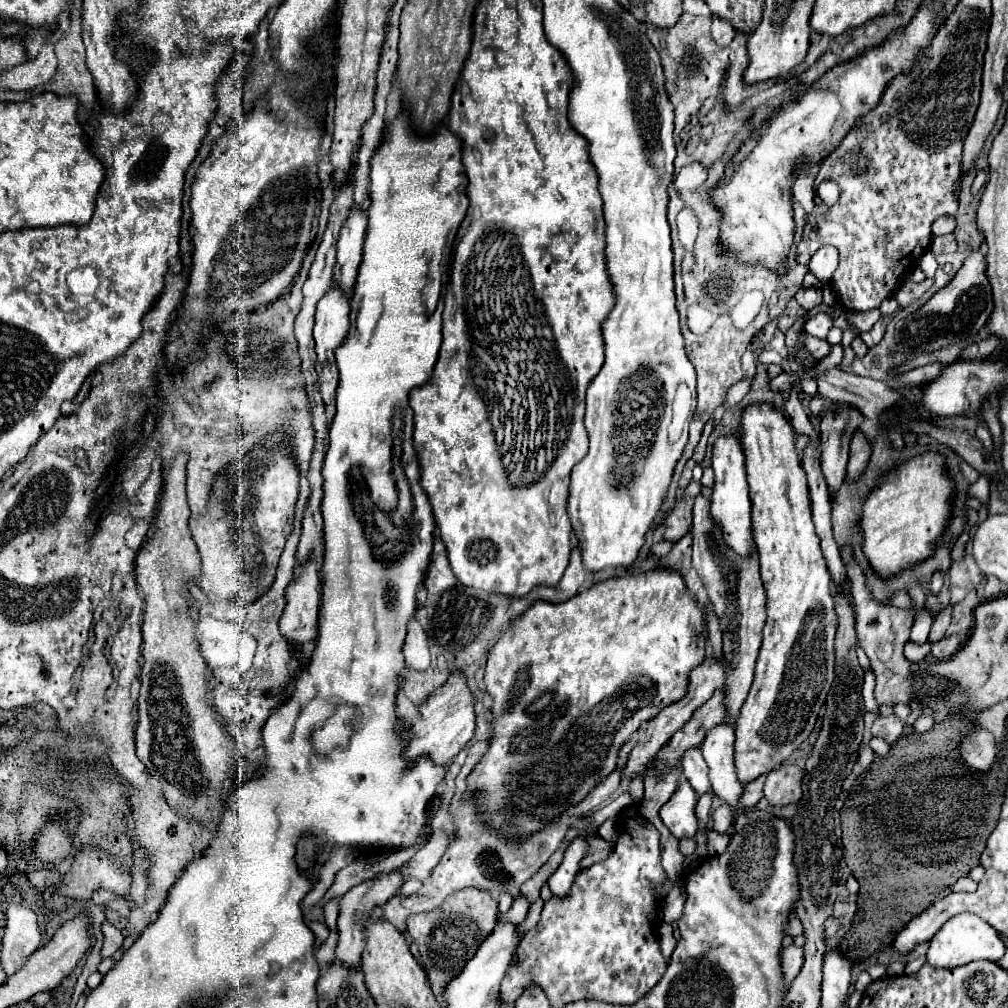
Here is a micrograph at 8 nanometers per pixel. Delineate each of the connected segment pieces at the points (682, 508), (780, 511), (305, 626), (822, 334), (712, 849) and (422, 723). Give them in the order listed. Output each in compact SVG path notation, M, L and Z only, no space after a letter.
M690 482L688 488L684 490L682 500L664 518L664 522L662 522L662 526L664 526L664 540L678 542L682 536L688 534L690 524L692 524L692 504L694 504L694 498L700 494L700 488L702 486L698 482Z
M772 402L750 404L740 416L740 428L740 444L746 456L746 474L750 484L752 536L758 546L760 574L768 596L768 618L764 626L760 656L756 662L754 684L734 722L736 776L742 784L748 784L760 774L766 774L768 770L774 770L784 760L788 760L790 754L810 736L834 680L834 634L838 628L838 620L834 612L832 578L820 552L820 538L814 532L806 472L796 452L796 434L788 414L782 408L776 408Z
M316 558L308 566L298 566L298 576L286 588L286 608L280 618L280 632L296 644L316 638L318 606L320 606L320 578Z
M824 312L814 314L806 322L806 332L812 334L812 336L816 336L816 338L826 338L826 334L828 334L830 328L832 328L832 318L828 314L824 314Z
M708 828L708 830L706 830L706 848L708 848L708 854L712 854L712 856L722 854L722 852L726 850L728 840L730 840L728 834L718 834L716 830Z
M454 672L448 682L436 690L426 704L418 708L418 718L410 722L410 730L414 732L414 738L408 746L408 758L416 758L420 754L430 754L436 764L448 766L460 750L470 742L474 734L474 704L472 696L468 692L466 680L460 672Z

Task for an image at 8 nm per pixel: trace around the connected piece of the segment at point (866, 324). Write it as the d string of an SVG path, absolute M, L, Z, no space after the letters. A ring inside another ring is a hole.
M866 310L864 314L856 314L856 312L848 312L846 314L848 322L858 330L858 332L868 332L880 318L878 310Z

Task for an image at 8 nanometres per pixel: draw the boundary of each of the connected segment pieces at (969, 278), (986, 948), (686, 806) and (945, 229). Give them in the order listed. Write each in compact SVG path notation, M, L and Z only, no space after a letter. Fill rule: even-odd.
M974 250L968 254L958 274L942 290L938 290L922 308L896 322L896 330L894 330L896 350L908 358L914 358L920 354L942 350L962 340L970 340L988 322L992 308L994 302L992 302L990 282L986 276L984 252Z
M958 914L950 918L930 940L930 948L926 954L926 962L932 964L932 968L958 968L974 960L990 960L998 962L1004 956L1004 942L1000 940L998 932L992 930L990 924L986 924L982 918L974 914Z
M688 782L678 784L672 798L662 806L660 818L676 838L694 838L698 832L698 820L694 814L698 796Z
M940 216L940 218L936 220L936 224L932 224L932 236L950 234L954 228L956 228L954 216Z

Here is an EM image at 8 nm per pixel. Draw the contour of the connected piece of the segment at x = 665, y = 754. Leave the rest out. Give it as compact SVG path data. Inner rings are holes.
M716 690L712 694L712 698L708 702L704 702L704 706L700 706L700 710L696 710L696 714L692 714L692 718L670 738L670 742L658 752L660 758L664 758L668 764L678 764L678 760L682 758L682 754L692 748L692 746L700 746L706 732L716 726L718 722L724 720L724 714L728 714L728 710L724 710L724 690Z

